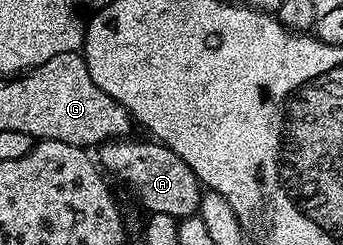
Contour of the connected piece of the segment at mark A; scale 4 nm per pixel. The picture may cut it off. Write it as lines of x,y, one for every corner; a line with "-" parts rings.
133,137
124,139
110,139
99,147
99,163
110,176
118,175
129,182
133,195
146,207
149,213
167,213
167,217
178,221
186,219
189,215
196,215
201,209
201,196
203,188
191,165
183,161
171,149
162,143
148,141
149,143
136,143

